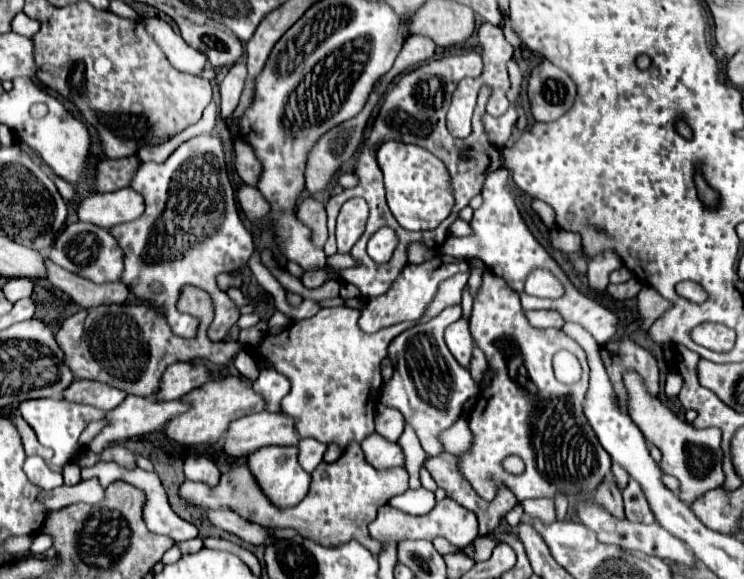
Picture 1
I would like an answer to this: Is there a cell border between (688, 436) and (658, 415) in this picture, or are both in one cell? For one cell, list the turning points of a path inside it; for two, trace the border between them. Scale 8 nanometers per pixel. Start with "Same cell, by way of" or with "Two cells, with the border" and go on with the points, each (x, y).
Same cell, by way of (675, 427)

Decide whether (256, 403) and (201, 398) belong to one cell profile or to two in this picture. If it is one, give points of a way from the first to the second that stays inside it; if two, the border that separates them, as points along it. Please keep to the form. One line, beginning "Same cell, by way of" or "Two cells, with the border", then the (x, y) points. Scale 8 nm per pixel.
Same cell, by way of (229, 392)

